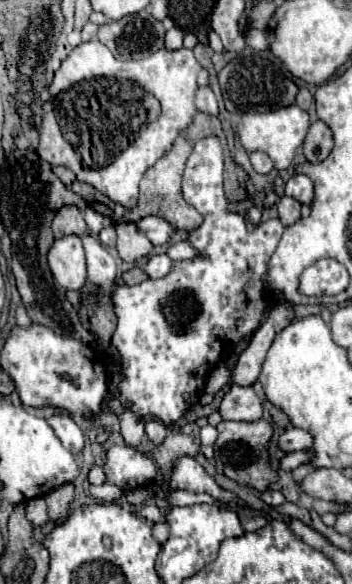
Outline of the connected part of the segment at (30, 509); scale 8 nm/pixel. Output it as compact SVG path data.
M43 497L29 499L29 501L25 503L25 517L27 517L27 521L29 521L33 527L43 527L43 525L49 521L45 499L43 499Z

